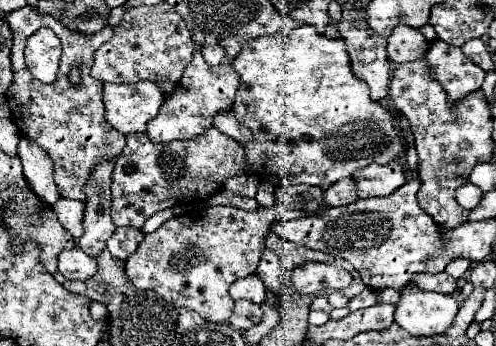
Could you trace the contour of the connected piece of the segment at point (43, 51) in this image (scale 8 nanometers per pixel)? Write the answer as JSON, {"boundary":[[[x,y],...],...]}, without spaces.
{"boundary":[[[47,27],[39,29],[27,39],[27,45],[25,45],[27,69],[33,73],[35,65],[45,65],[45,83],[53,83],[59,71],[59,61],[61,61],[59,53],[63,53],[63,47],[57,35]]]}

